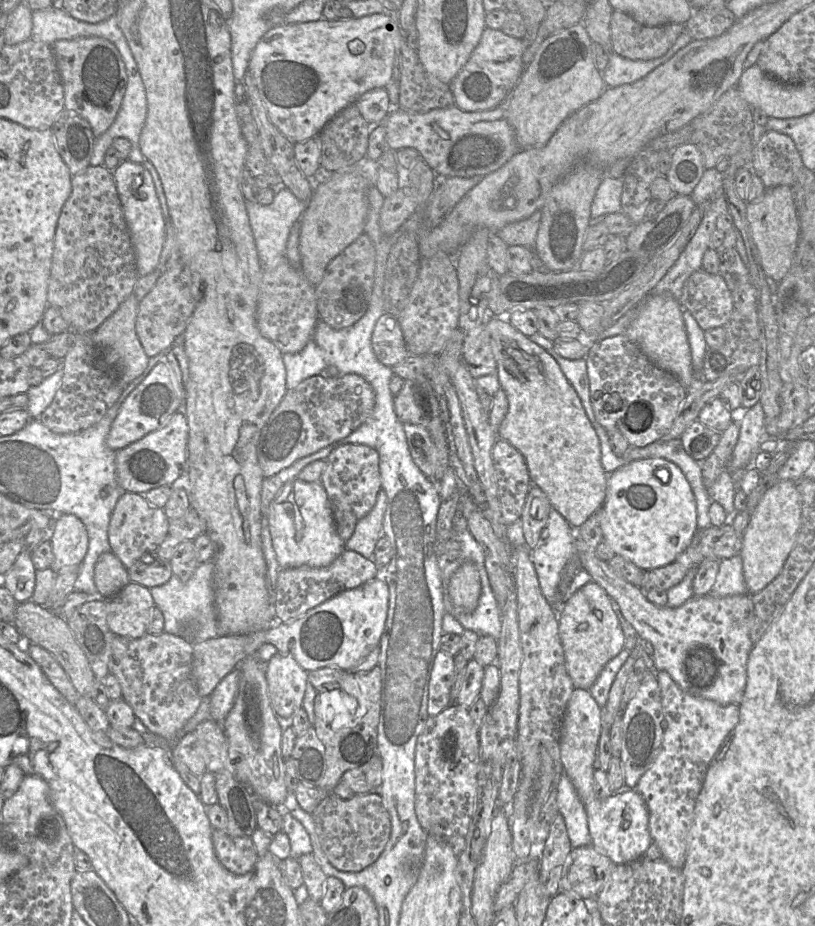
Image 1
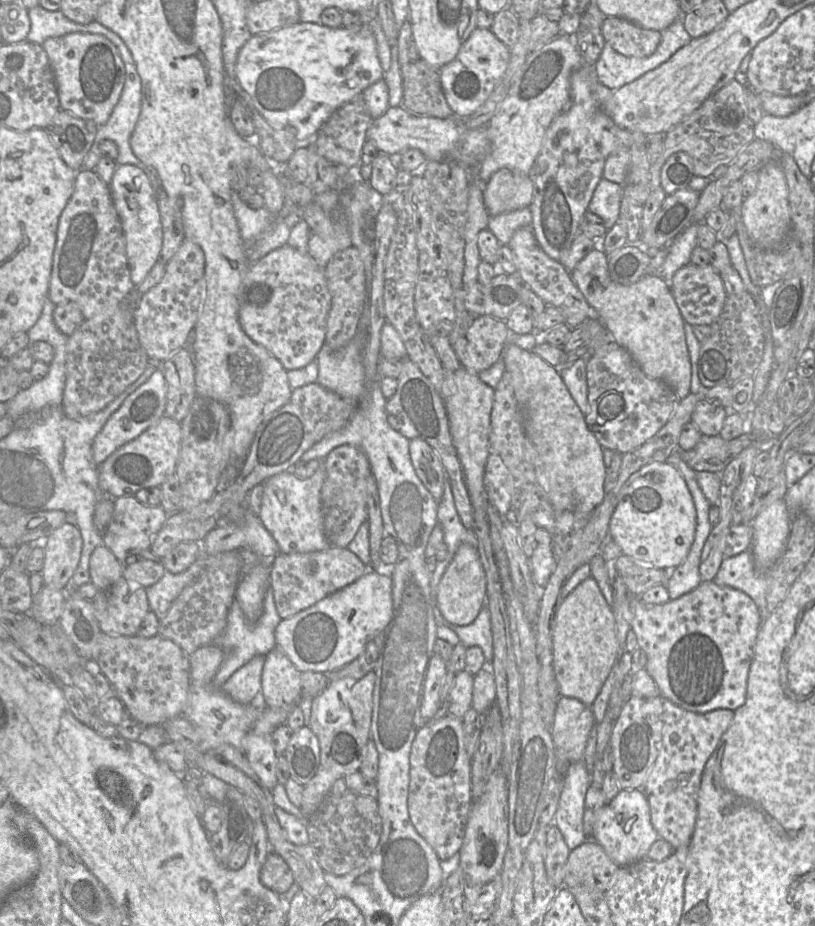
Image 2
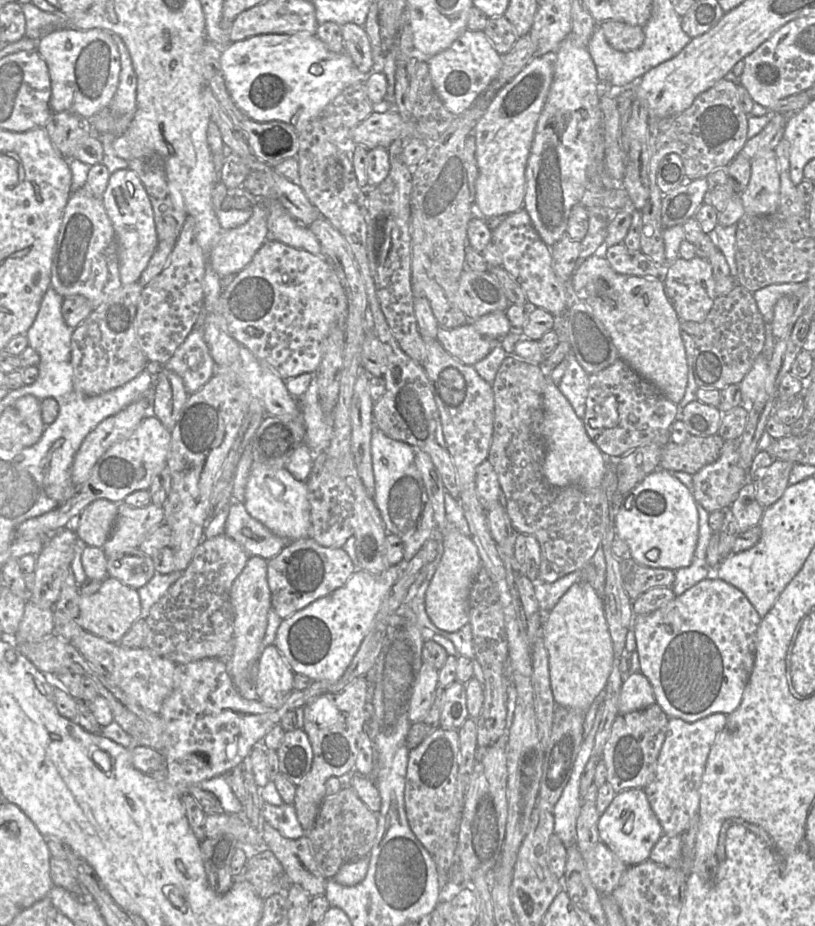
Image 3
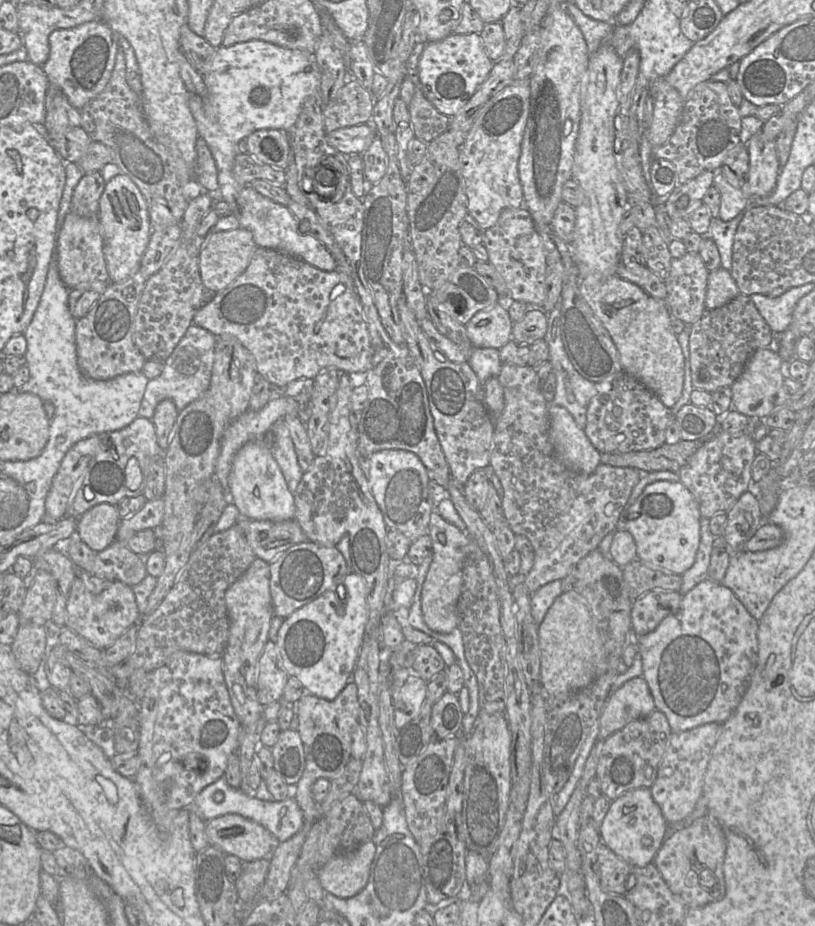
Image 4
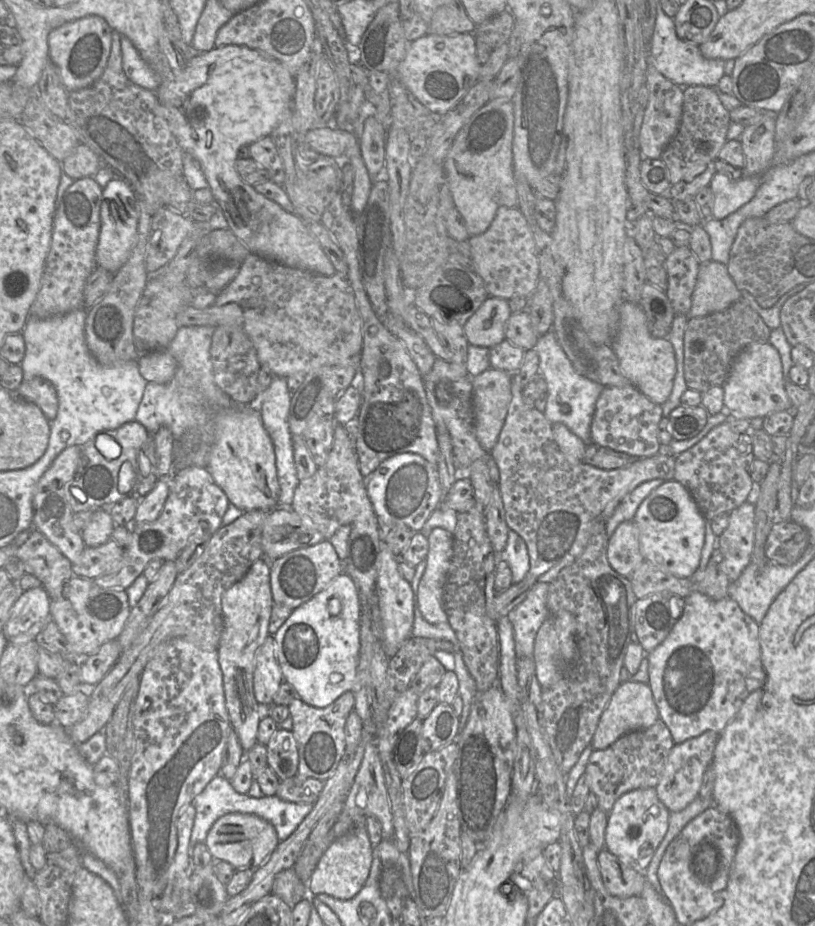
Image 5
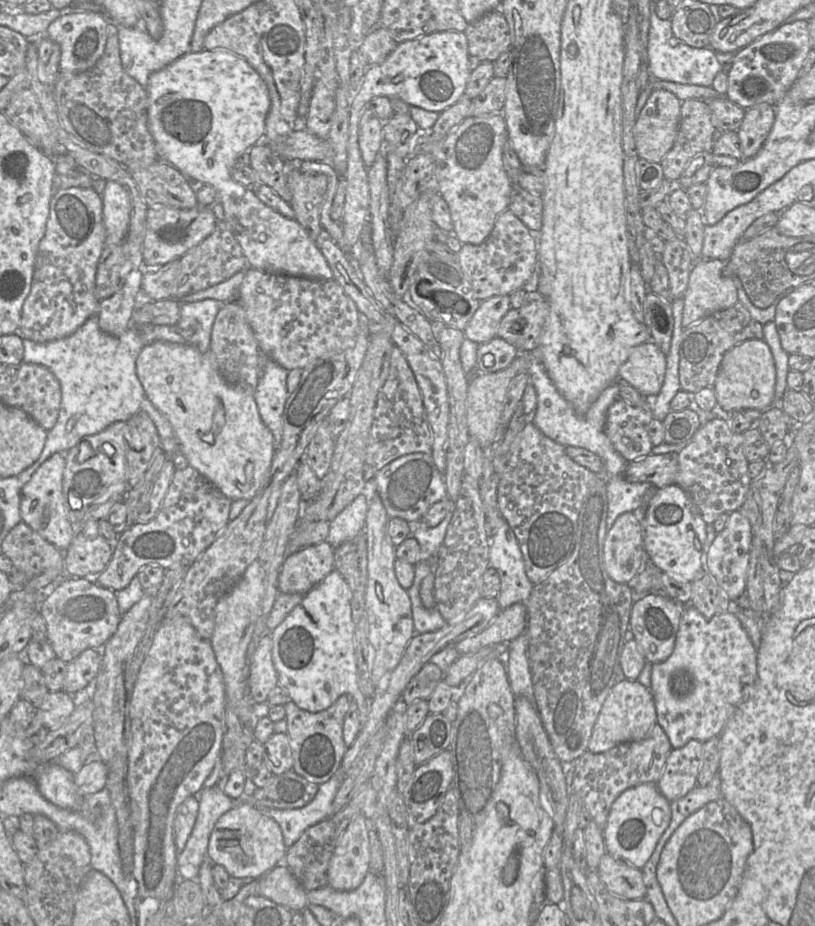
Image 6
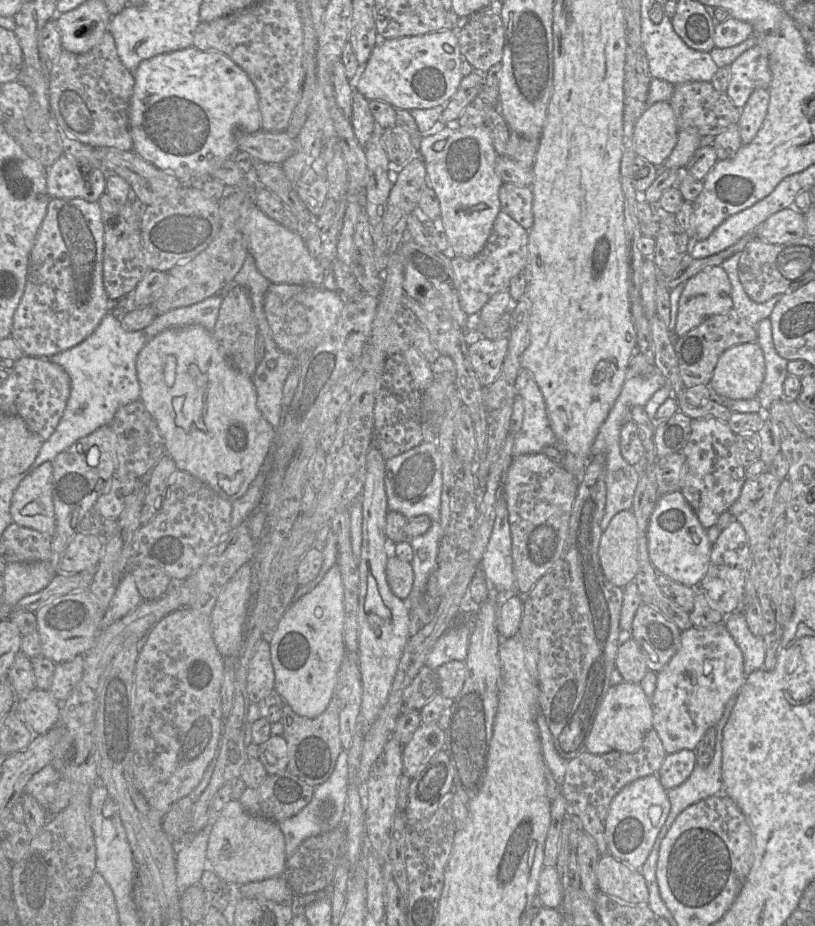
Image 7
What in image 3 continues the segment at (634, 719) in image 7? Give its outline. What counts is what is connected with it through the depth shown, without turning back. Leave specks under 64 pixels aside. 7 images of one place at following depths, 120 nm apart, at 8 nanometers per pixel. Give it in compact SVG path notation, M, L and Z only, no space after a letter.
M635 673L624 680L619 703L619 715L642 710L656 703L653 688L642 673Z

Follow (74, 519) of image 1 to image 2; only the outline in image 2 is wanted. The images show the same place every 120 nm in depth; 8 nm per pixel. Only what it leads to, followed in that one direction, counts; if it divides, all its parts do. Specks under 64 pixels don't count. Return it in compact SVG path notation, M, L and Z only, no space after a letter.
M66 521L45 540L45 559L41 571L45 585L67 590L78 567L83 539L76 524Z

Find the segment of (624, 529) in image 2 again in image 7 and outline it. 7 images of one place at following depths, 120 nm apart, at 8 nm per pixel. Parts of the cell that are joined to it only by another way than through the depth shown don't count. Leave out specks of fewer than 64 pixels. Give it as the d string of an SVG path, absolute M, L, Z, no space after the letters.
M677 490L660 496L648 527L648 552L656 571L681 584L697 588L707 572L711 548L707 530L682 492Z

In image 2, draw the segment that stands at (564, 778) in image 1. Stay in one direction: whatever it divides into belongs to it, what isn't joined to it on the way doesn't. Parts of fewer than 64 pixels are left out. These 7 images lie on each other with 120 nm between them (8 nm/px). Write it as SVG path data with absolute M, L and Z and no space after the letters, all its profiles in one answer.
M584 761L572 762L564 780L557 810L550 825L556 825L570 850L588 840L583 830L584 803L591 786L591 773Z

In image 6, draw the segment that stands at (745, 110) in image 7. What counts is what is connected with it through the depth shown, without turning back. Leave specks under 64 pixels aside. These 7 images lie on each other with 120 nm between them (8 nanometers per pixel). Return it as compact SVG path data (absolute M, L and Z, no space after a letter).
M760 103L746 109L737 130L744 160L753 158L763 146L775 121L775 107Z

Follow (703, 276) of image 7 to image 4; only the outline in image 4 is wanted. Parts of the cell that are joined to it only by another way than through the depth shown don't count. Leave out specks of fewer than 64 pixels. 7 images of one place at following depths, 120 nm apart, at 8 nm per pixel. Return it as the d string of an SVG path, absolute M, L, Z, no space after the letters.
M719 267L708 274L707 292L705 298L706 310L722 307L740 294L731 272Z

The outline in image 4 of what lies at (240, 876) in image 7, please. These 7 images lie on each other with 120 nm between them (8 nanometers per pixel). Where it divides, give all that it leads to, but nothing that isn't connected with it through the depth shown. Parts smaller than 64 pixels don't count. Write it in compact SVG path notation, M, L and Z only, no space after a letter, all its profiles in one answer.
M226 814L206 822L208 843L219 847L227 855L235 855L242 862L271 857L279 841L261 824L238 814Z

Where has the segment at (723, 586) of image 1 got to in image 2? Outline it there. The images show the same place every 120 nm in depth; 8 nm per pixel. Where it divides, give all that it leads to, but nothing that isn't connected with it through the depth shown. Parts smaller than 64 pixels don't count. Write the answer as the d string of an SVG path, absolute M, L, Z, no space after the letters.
M750 550L733 557L725 557L713 580L720 586L727 586L746 593L757 607L765 608L769 586L769 571L757 570Z

